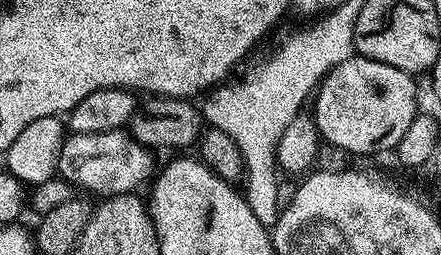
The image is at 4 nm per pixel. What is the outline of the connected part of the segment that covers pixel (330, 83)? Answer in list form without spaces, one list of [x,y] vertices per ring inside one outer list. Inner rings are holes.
[[[361,57],[336,65],[322,79],[312,99],[312,114],[319,135],[327,144],[330,142],[350,155],[393,152],[420,111],[414,79],[411,72]]]

